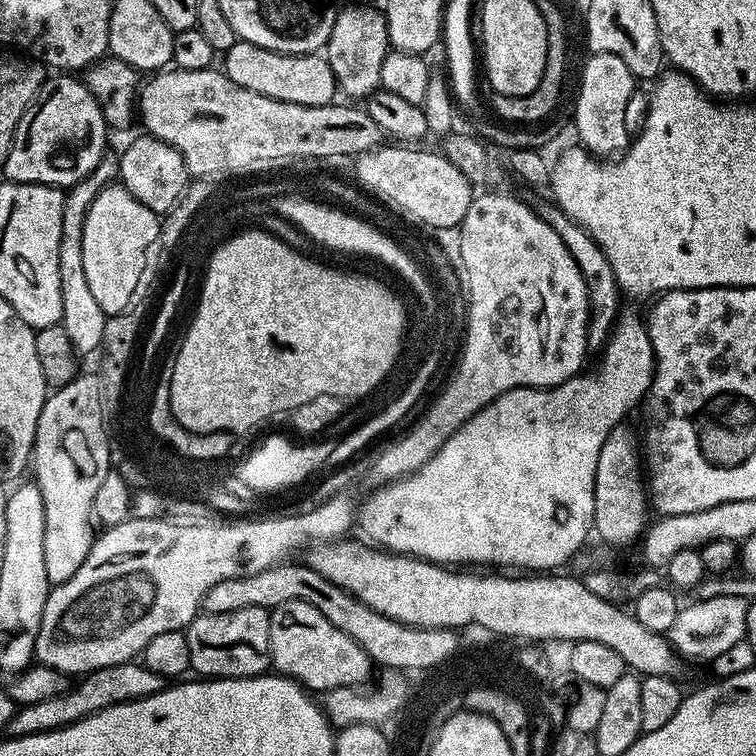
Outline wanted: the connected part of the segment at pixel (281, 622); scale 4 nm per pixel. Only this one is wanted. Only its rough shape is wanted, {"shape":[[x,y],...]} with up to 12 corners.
{"shape":[[310,602],[269,611],[271,667],[316,694],[373,675]]}

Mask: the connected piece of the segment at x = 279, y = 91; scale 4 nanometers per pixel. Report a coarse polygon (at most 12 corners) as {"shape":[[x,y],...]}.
{"shape":[[237,39],[224,75],[266,98],[333,103],[320,54],[292,56]]}

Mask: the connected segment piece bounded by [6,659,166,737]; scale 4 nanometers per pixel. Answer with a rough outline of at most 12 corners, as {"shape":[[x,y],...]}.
{"shape":[[127,660],[13,711],[9,737],[70,726],[158,694],[166,677]]}

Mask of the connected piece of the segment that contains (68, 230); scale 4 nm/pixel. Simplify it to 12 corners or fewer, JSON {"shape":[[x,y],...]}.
{"shape":[[105,155],[64,194],[58,274],[76,352],[101,347],[106,319],[82,266],[82,230],[117,176]]}

